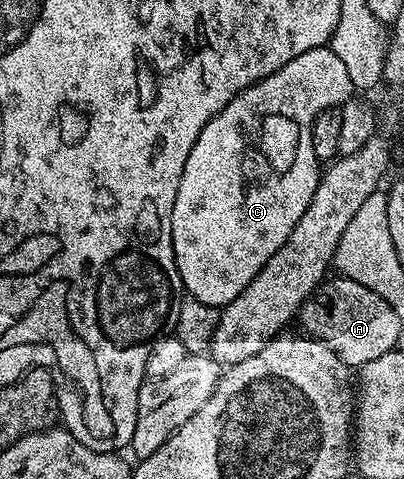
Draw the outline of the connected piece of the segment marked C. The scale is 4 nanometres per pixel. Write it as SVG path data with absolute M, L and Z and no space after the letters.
M328 47L304 51L304 55L296 55L292 63L284 63L280 71L268 75L255 85L249 85L243 93L237 95L225 105L218 114L200 131L200 139L192 147L188 155L188 163L184 163L184 175L180 175L180 187L176 191L176 203L172 203L172 251L176 259L178 274L182 280L182 288L193 300L223 307L232 303L241 292L244 291L252 279L261 268L268 263L268 259L275 255L280 247L292 234L292 229L296 223L300 223L300 215L308 211L308 203L312 203L312 195L316 195L318 178L320 176L320 162L316 151L312 151L312 127L314 121L322 113L337 110L345 101L351 100L355 96L356 90L352 79L348 79L348 71L344 63L340 63L340 58Z

